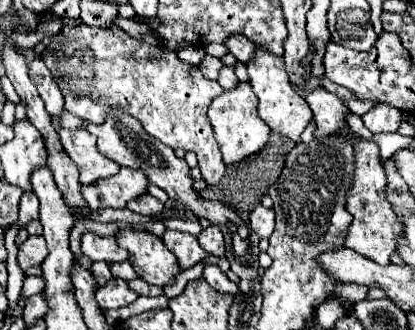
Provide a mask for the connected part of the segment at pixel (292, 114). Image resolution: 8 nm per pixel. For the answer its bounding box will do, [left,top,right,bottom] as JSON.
[247,48,313,144]

